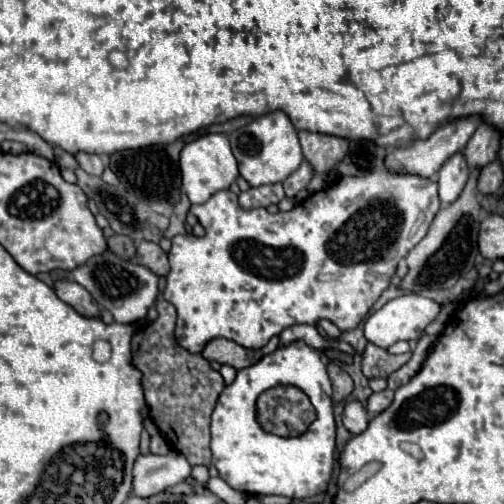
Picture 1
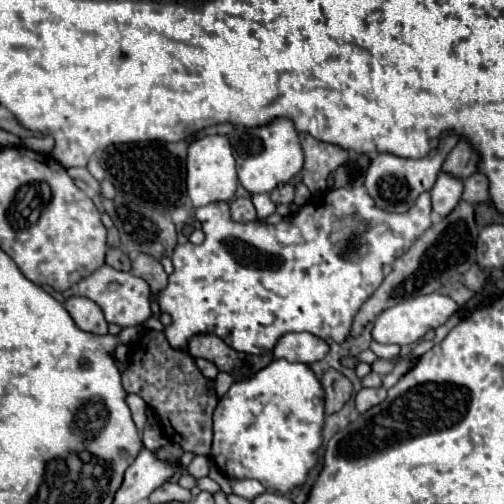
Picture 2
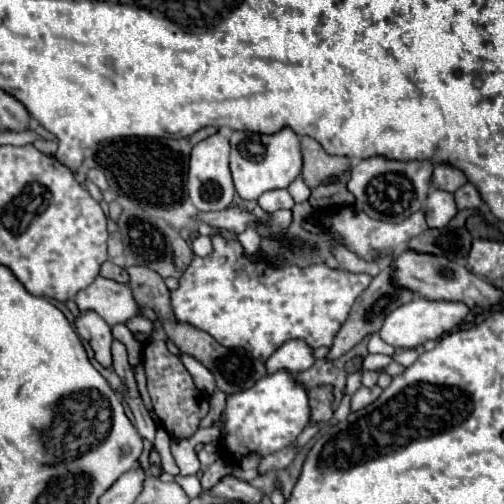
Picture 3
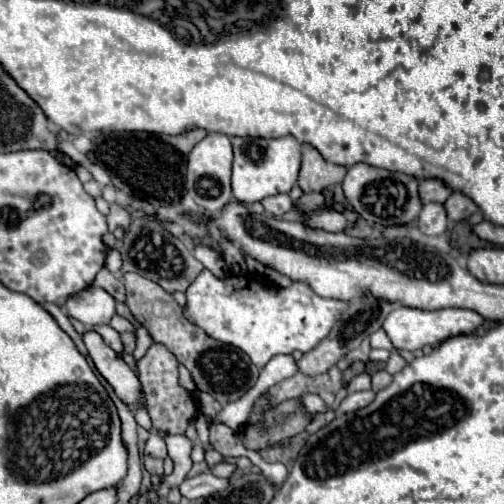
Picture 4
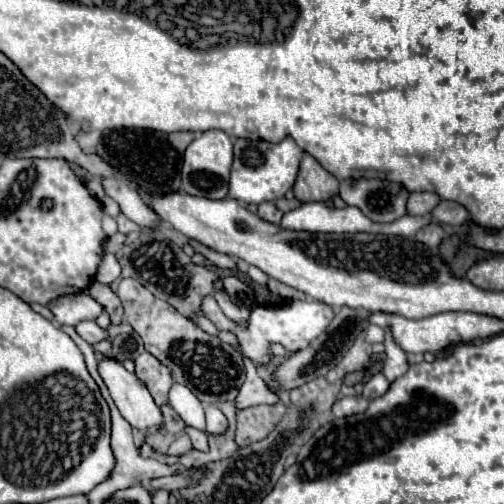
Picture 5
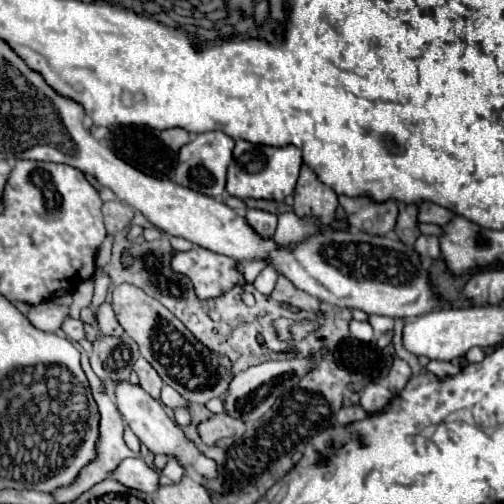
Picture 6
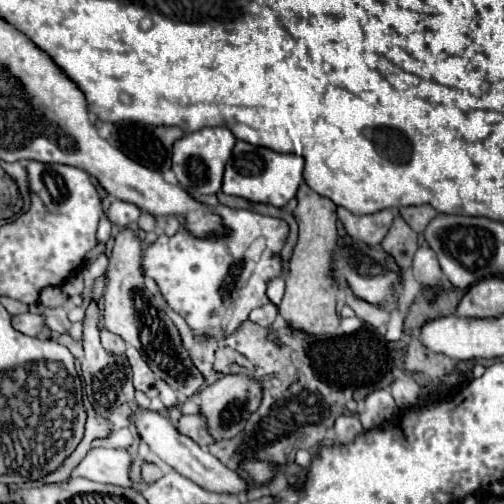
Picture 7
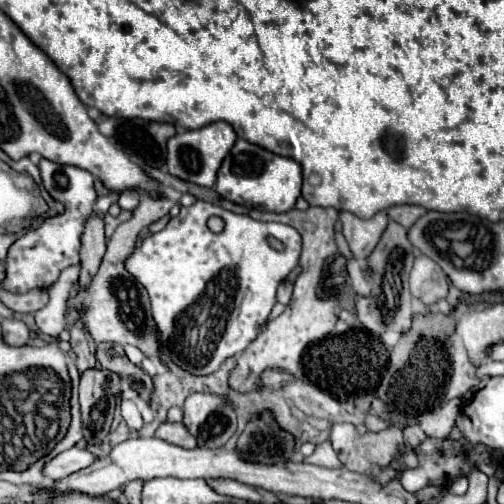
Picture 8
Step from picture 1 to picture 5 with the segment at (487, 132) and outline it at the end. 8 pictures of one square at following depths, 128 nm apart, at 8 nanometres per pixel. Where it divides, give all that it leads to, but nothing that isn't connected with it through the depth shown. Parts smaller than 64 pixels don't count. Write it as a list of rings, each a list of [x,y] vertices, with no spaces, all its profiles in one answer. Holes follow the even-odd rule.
[[[412,192],[406,204],[406,212],[410,216],[428,216],[438,202],[440,198],[432,192]]]

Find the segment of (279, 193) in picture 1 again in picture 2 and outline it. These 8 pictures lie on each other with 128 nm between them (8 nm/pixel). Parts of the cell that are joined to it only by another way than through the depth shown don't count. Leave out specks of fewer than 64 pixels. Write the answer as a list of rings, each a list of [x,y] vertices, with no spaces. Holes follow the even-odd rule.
[[[236,198],[230,202],[230,216],[236,222],[254,222],[256,220],[256,210],[250,198]]]

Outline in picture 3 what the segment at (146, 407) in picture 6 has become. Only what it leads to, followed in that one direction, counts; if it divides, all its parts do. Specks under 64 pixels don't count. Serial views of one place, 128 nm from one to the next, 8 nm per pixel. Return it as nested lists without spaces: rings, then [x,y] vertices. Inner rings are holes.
[[[82,312],[76,318],[76,332],[80,338],[88,340],[88,344],[94,350],[94,358],[104,368],[112,368],[112,354],[110,354],[112,332],[110,332],[110,326],[96,312]]]

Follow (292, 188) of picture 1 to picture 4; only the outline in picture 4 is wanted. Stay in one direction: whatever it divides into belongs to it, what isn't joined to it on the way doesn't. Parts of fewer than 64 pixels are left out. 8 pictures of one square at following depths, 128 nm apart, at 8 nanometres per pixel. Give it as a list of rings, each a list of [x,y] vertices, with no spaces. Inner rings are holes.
[[[276,194],[276,196],[264,198],[264,200],[262,200],[262,206],[264,206],[264,210],[266,210],[270,216],[284,216],[286,212],[290,212],[292,200],[290,200],[288,194]]]

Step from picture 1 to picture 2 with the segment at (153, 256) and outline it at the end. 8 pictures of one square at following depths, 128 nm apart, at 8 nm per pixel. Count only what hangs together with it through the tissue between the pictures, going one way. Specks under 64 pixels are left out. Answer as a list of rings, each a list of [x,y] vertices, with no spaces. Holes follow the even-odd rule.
[[[138,254],[132,262],[132,274],[140,276],[150,286],[150,298],[158,300],[158,294],[164,290],[164,284],[168,284],[168,276],[162,268],[162,264],[146,254]]]

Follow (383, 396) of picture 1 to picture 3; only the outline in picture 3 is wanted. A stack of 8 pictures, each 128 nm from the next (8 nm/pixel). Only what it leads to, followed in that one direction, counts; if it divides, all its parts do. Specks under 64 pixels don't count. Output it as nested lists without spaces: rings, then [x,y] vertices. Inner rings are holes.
[[[374,386],[374,388],[360,388],[354,396],[352,396],[352,412],[360,410],[360,408],[366,408],[368,404],[372,404],[378,396],[380,396],[380,386]]]

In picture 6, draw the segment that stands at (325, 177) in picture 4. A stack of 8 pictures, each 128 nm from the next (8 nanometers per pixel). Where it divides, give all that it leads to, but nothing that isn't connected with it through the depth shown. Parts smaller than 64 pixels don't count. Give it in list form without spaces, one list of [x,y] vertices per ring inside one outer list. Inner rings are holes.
[[[302,166],[298,186],[294,192],[294,214],[300,218],[316,218],[318,224],[326,226],[334,222],[338,196],[334,190],[318,182],[308,166]]]

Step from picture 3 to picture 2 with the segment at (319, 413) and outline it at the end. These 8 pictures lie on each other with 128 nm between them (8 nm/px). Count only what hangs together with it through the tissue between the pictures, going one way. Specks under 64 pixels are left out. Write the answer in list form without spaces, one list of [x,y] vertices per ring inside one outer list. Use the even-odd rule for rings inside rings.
[[[326,370],[322,376],[322,388],[324,388],[324,412],[326,416],[338,412],[344,402],[352,394],[352,384],[346,376],[342,376],[336,370]]]

